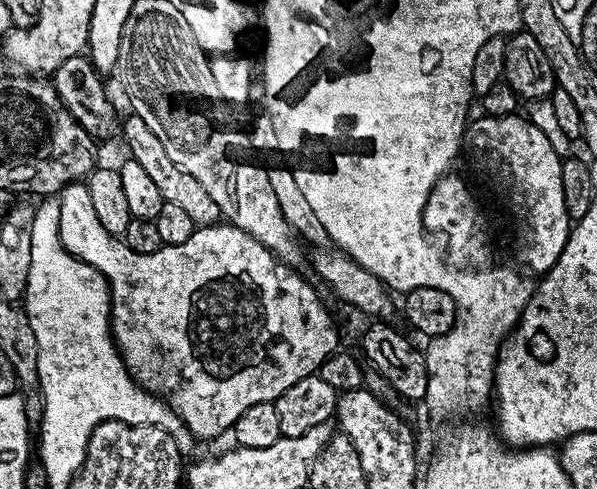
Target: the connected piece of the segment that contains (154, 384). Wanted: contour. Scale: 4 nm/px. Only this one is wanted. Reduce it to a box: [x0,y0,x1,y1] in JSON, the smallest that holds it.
[59,182,341,440]

